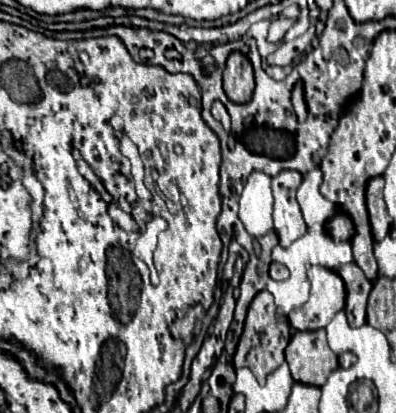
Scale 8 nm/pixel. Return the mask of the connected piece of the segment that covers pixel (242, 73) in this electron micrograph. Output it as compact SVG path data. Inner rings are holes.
M232 52L224 66L224 92L234 104L246 104L254 92L254 72L250 60L240 54Z

